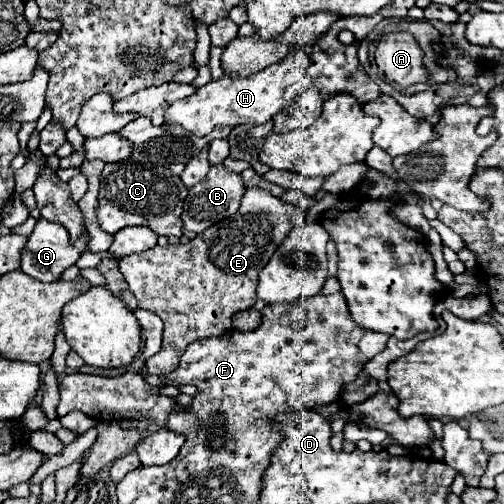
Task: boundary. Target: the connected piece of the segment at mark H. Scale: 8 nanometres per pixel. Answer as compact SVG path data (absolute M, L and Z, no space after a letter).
M292 48L290 54L278 62L272 64L248 78L234 78L224 76L220 80L212 80L206 86L198 88L190 98L176 100L166 110L166 124L180 124L184 130L188 130L194 136L206 136L216 126L238 126L238 124L264 124L272 120L278 112L290 108L296 100L298 88L294 84L300 82L300 78L308 70L308 54L300 48Z

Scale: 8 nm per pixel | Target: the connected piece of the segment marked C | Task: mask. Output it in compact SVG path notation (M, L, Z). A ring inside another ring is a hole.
M122 160L116 164L106 164L100 176L100 194L98 194L98 224L104 232L116 234L126 226L148 226L162 236L182 236L182 198L188 188L174 178L166 166L144 166L134 164L132 160Z

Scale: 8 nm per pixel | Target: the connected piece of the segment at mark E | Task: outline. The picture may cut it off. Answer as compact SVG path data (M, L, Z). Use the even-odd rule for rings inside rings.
M250 188L230 220L214 224L188 244L156 244L150 250L126 256L120 262L120 272L138 298L138 306L158 314L164 322L162 348L146 362L150 374L162 376L176 370L180 356L190 342L222 336L232 330L234 314L256 304L254 292L258 274L292 230L292 218L296 214L298 208L294 204L286 204L266 190Z

